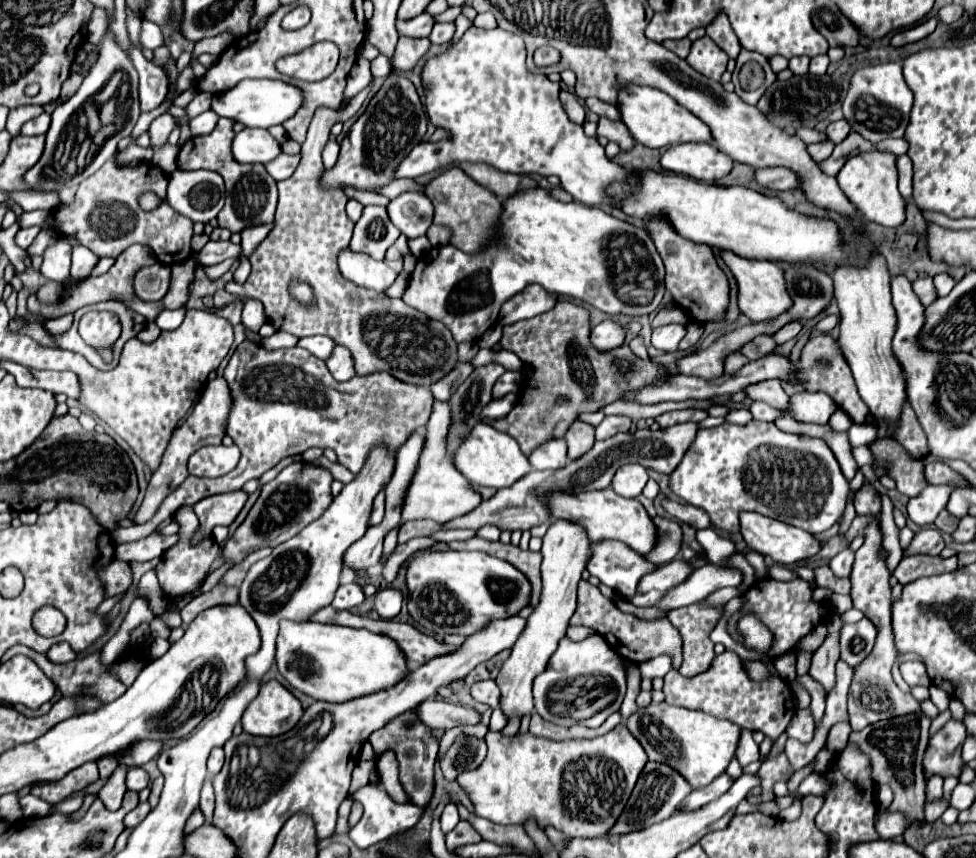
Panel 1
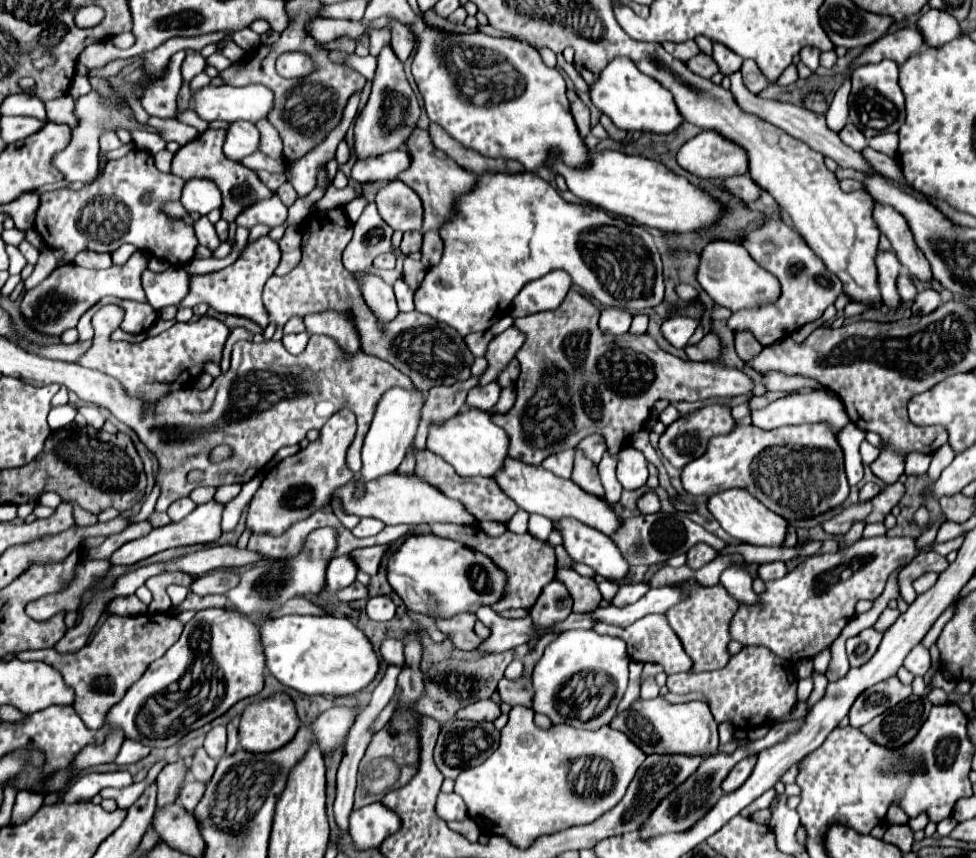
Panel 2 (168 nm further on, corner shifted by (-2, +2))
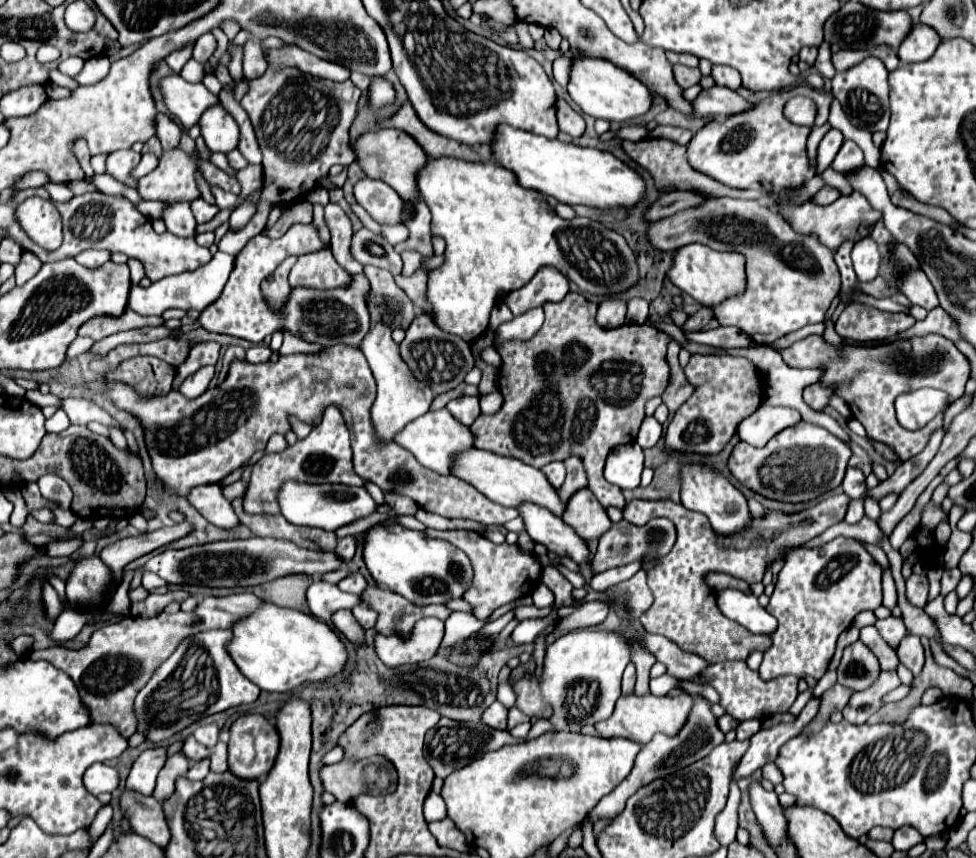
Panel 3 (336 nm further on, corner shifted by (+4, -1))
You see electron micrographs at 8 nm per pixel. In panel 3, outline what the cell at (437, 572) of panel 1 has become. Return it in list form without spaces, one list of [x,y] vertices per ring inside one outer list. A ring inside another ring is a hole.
[[[401,525],[371,527],[363,545],[363,557],[371,577],[379,585],[399,593],[413,605],[443,605],[451,599],[461,599],[473,583],[471,561],[461,549],[449,541],[429,539],[421,531],[411,531]]]

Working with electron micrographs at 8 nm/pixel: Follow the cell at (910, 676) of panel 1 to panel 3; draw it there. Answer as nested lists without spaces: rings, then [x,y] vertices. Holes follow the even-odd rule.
[[[907,635],[903,637],[903,641],[899,643],[899,649],[897,649],[897,655],[899,655],[899,661],[913,673],[913,675],[919,675],[923,671],[923,665],[925,665],[925,655],[923,655],[923,645],[919,641],[917,635]]]

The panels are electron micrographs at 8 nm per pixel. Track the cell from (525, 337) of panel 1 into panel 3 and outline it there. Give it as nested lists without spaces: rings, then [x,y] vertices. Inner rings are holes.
[[[567,293],[563,301],[545,307],[545,323],[531,341],[503,343],[499,355],[503,359],[499,371],[499,391],[503,393],[503,407],[495,415],[479,415],[471,425],[477,435],[475,447],[515,457],[531,467],[541,469],[551,461],[563,461],[569,455],[583,457],[587,471],[587,487],[597,495],[597,500],[608,508],[623,509],[625,497],[619,487],[613,488],[603,476],[605,459],[617,445],[635,441],[643,421],[645,401],[663,391],[669,385],[671,371],[665,361],[665,333],[643,323],[623,325],[619,329],[599,329],[595,323],[597,303],[591,303],[581,293]]]

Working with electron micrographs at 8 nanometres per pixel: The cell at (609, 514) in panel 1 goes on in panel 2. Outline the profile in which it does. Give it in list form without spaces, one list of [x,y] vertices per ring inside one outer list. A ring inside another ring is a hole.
[[[505,458],[505,466],[493,478],[495,478],[497,486],[505,492],[505,496],[509,496],[519,508],[523,508],[529,514],[535,512],[535,514],[547,516],[553,522],[561,520],[561,518],[575,518],[591,528],[597,528],[599,532],[603,532],[607,536],[611,536],[621,526],[621,520],[611,510],[607,500],[587,494],[575,482],[565,480],[565,478],[557,478],[553,472],[545,470],[543,466],[529,466],[521,460]]]

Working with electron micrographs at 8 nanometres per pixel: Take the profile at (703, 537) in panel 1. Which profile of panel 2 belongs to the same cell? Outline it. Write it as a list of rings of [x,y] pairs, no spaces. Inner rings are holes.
[[[731,566],[721,574],[721,586],[729,592],[733,600],[737,600],[739,606],[759,604],[759,596],[753,592],[751,576],[739,566]]]

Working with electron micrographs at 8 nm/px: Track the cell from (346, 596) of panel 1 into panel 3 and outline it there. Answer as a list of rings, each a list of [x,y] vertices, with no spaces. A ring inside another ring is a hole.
[[[351,573],[343,581],[339,581],[337,585],[339,585],[339,589],[343,589],[347,593],[355,593],[355,595],[361,595],[367,589],[367,581],[363,579],[361,573]]]

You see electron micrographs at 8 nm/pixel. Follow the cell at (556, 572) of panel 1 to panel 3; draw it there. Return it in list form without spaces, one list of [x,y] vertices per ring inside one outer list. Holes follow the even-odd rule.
[[[547,589],[545,593],[533,593],[531,597],[533,597],[535,607],[553,607],[553,601],[555,601],[555,595],[547,593]]]

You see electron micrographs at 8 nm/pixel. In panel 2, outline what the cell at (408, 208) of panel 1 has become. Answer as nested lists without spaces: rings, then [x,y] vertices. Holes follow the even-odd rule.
[[[401,180],[387,182],[375,194],[375,204],[381,218],[393,230],[421,230],[423,206],[419,196]]]

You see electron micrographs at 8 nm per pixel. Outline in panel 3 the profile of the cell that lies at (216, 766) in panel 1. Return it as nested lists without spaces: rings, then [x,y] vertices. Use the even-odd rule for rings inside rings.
[[[211,723],[211,725],[203,725],[203,727],[199,727],[195,733],[193,733],[193,737],[201,743],[201,745],[205,745],[205,747],[215,747],[215,743],[217,743],[217,739],[219,739],[219,727],[215,725],[215,723]]]

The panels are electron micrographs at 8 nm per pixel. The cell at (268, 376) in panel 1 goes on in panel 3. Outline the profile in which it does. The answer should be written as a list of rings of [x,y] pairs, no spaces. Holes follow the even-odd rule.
[[[345,343],[321,347],[317,353],[279,355],[275,363],[233,359],[227,379],[197,399],[187,399],[181,391],[143,397],[131,385],[107,381],[105,377],[87,381],[83,387],[105,393],[115,407],[139,419],[153,471],[169,495],[187,497],[197,485],[221,483],[227,475],[243,467],[253,453],[263,451],[271,435],[293,431],[289,417],[313,425],[315,417],[329,405],[335,405],[343,411],[351,431],[353,467],[359,477],[371,479],[383,491],[407,495],[421,509],[451,519],[461,517],[483,525],[505,525],[519,515],[517,509],[489,501],[473,485],[467,485],[467,481],[423,467],[415,455],[401,445],[375,445],[369,419],[369,407],[375,399],[375,377],[361,349]],[[199,399],[203,399],[201,405],[197,405]]]

